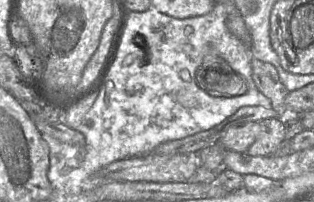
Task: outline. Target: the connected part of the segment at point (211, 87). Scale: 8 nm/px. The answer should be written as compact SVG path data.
M205 55L196 72L199 87L214 97L231 98L247 92L244 81L218 55Z

